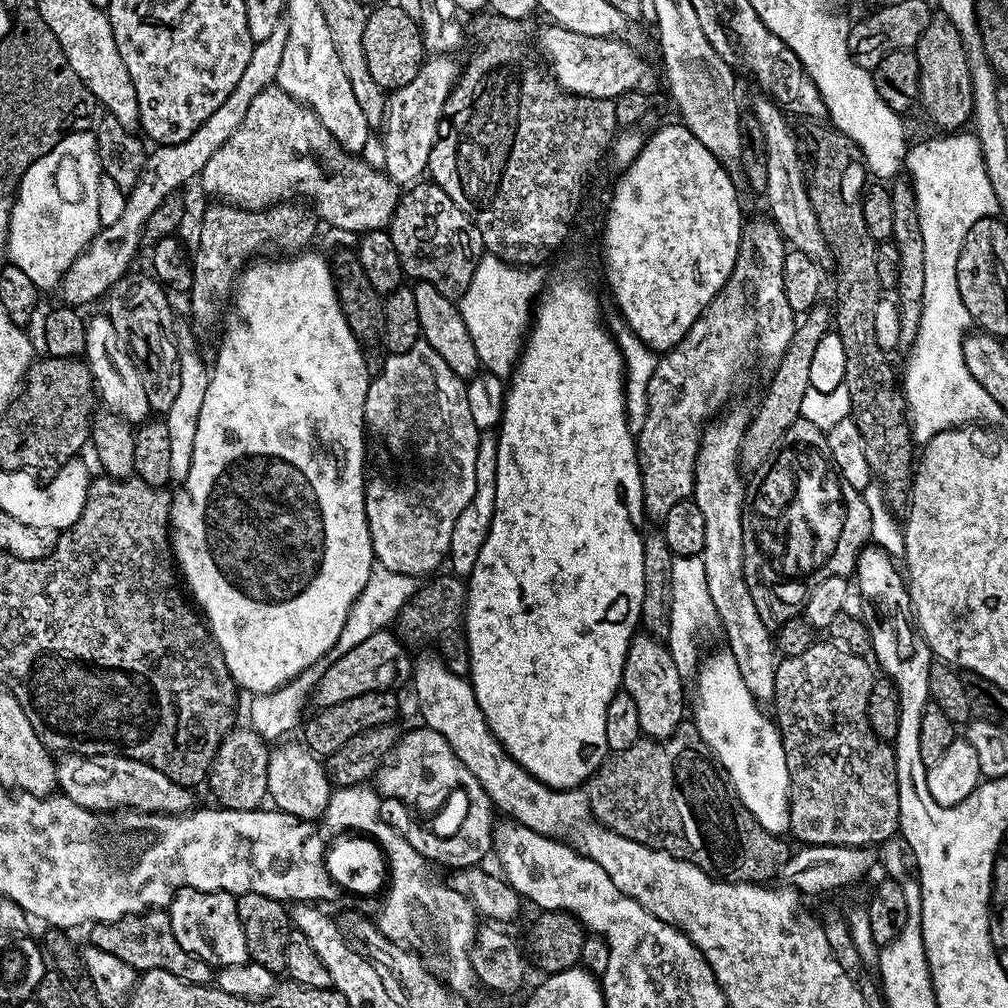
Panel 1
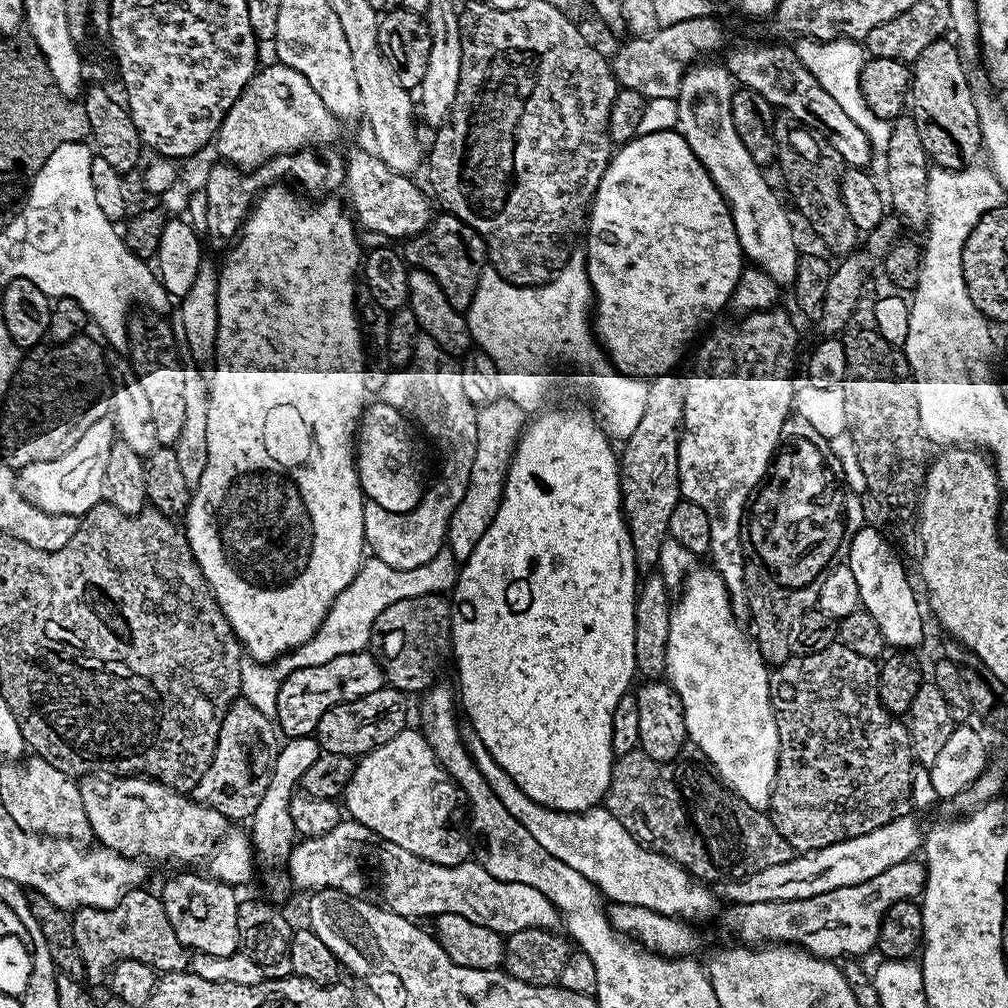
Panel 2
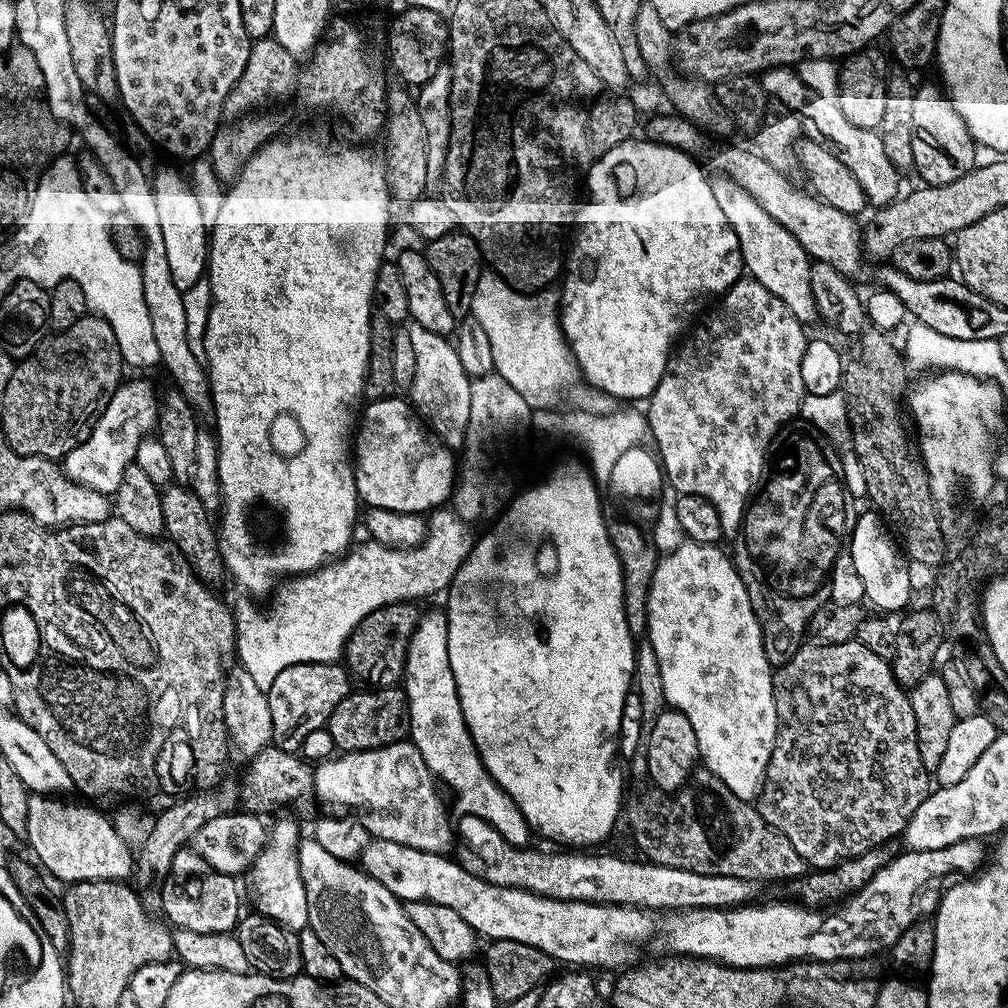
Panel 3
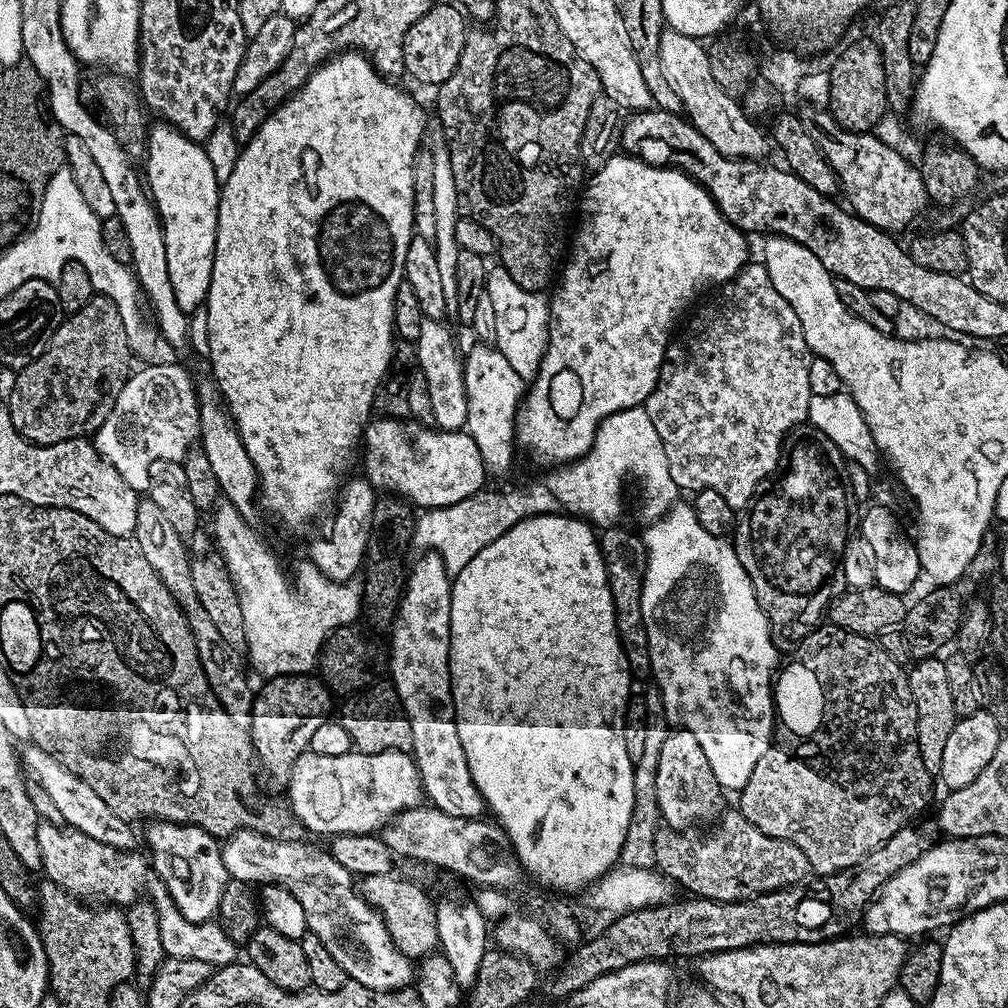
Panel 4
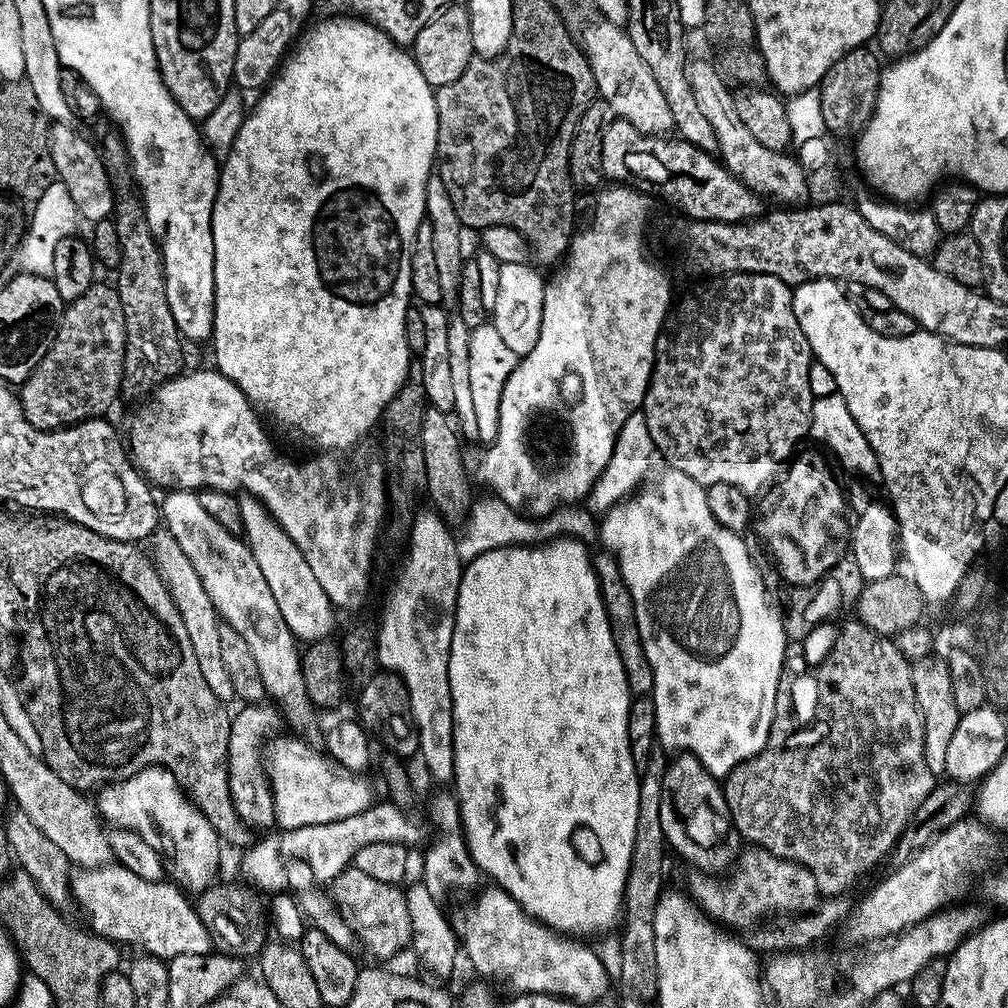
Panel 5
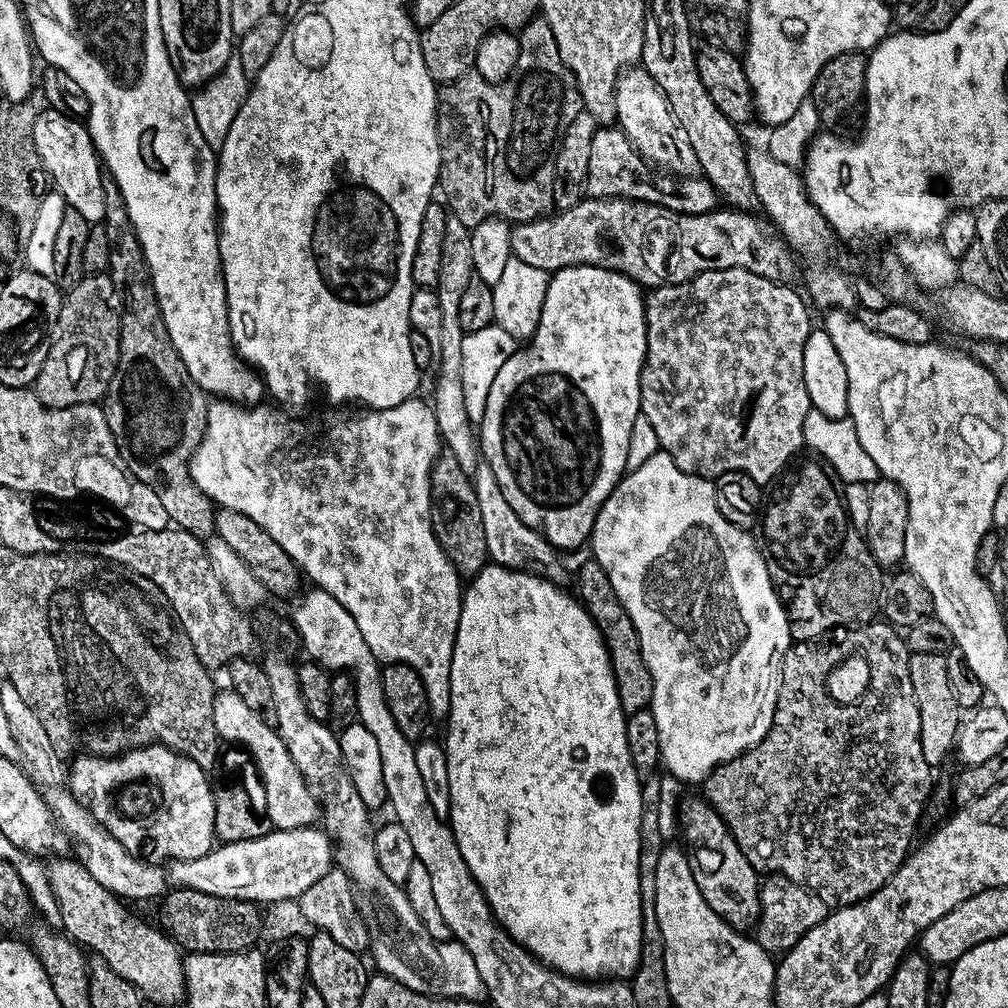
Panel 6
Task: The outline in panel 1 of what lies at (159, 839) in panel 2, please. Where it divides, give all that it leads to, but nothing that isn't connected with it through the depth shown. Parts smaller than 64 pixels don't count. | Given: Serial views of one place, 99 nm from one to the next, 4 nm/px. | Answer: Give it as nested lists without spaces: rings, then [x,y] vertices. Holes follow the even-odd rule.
[[[65,753],[57,761],[56,780],[57,787],[64,796],[92,812],[135,810],[183,815],[196,804],[189,787],[178,785],[152,766],[125,756]]]

